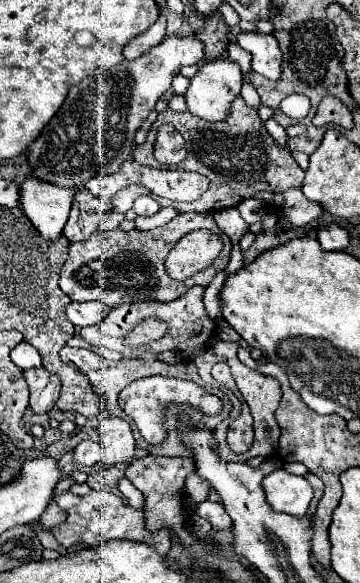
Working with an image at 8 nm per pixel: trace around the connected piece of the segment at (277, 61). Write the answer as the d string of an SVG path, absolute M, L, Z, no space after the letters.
M240 32L236 36L236 44L242 46L252 54L252 70L270 78L280 78L280 64L282 64L282 52L278 48L278 40L274 34L262 34L262 32Z

